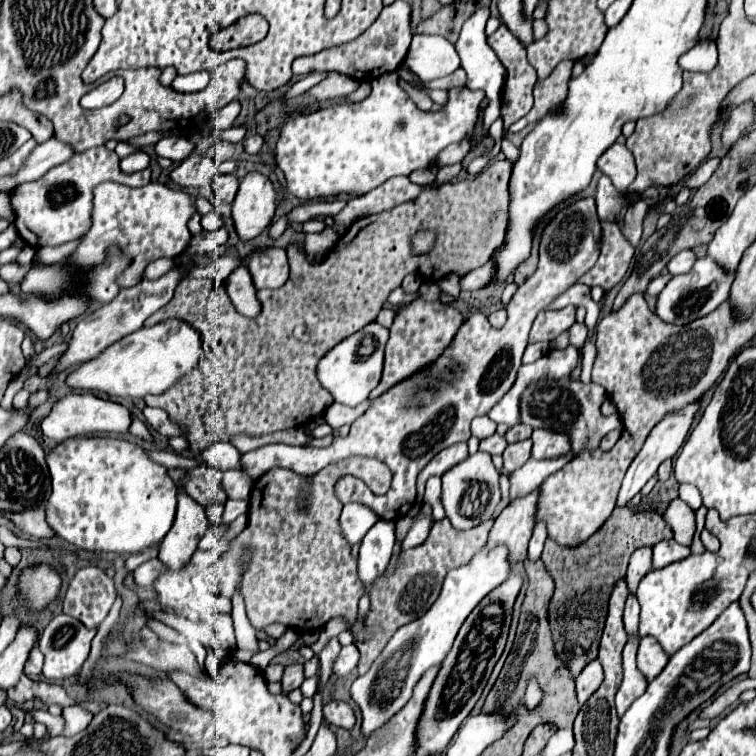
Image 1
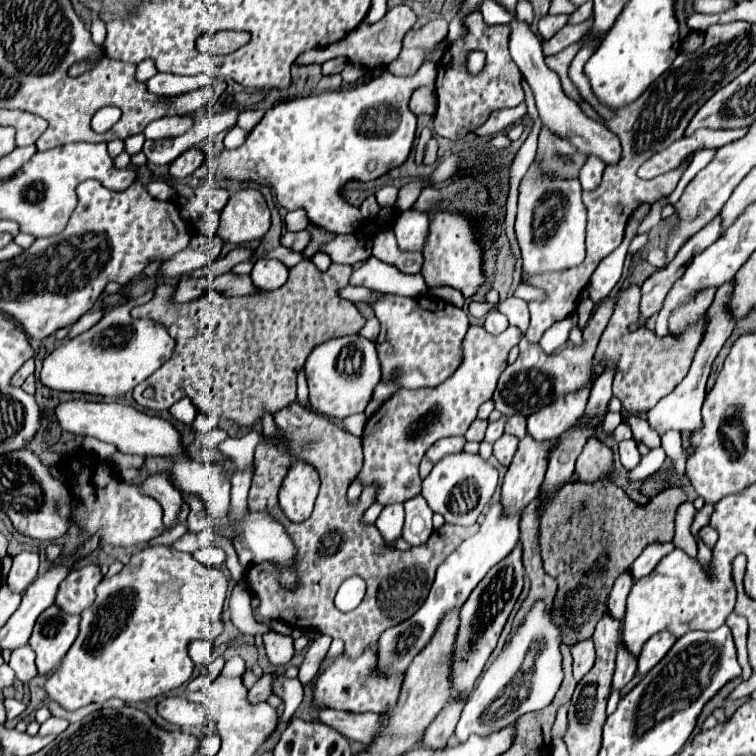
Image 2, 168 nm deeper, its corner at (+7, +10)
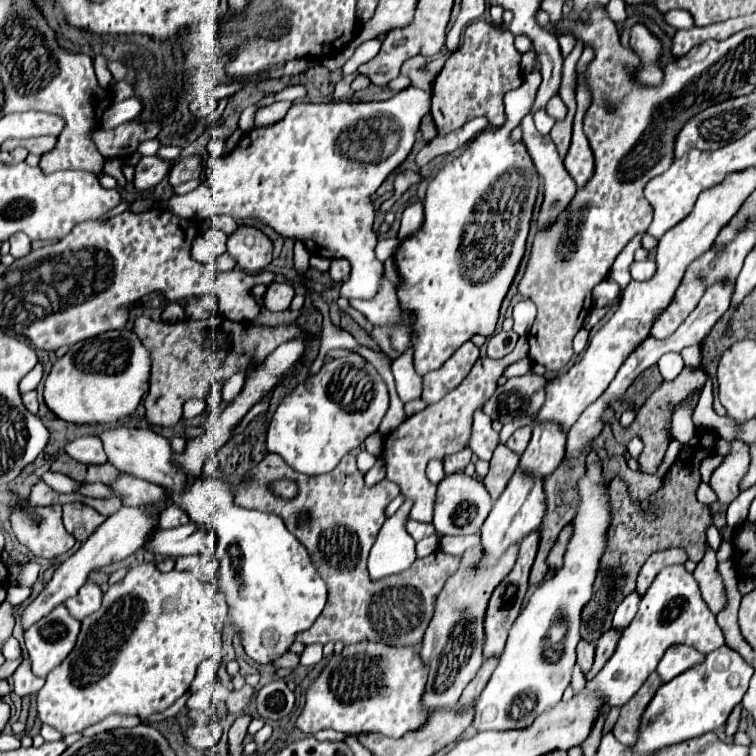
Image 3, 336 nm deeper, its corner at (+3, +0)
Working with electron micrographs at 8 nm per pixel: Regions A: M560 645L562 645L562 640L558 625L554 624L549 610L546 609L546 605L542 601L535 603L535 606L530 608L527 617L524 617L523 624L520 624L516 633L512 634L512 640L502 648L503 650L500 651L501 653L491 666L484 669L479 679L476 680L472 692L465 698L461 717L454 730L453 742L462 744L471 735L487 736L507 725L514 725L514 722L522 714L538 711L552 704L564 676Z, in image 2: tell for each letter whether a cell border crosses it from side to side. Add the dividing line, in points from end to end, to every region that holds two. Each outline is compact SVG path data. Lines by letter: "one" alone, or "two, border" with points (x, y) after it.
A: one

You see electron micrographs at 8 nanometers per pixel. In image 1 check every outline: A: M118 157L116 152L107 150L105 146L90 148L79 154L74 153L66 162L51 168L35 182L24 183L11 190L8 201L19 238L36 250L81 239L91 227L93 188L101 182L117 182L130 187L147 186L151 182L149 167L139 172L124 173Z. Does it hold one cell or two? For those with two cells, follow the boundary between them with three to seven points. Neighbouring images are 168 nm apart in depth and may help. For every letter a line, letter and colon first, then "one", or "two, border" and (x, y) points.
A: one

